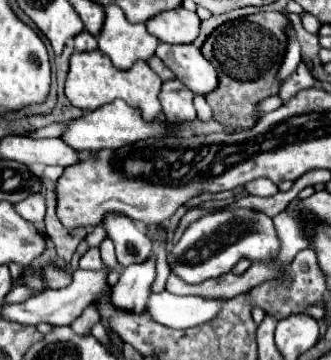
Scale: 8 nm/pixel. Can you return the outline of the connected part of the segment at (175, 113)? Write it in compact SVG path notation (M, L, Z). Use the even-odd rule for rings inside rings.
M178 79L162 83L160 103L168 119L196 119L194 93L188 87L184 87L184 83L180 83Z

